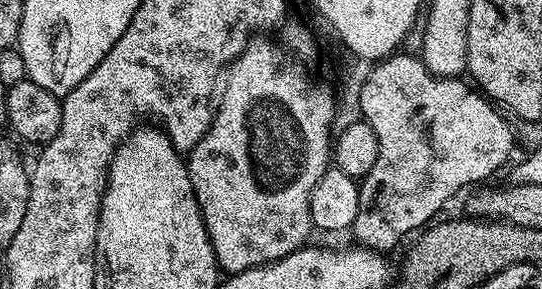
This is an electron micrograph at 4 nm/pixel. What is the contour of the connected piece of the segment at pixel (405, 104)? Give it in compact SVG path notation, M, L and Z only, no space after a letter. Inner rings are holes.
M393 54L373 68L376 69L359 87L363 119L378 134L378 162L359 181L360 205L350 232L356 235L355 243L359 247L388 254L407 232L415 233L435 221L451 196L463 193L469 186L491 181L488 179L513 159L512 128L471 83L463 84L463 79L450 76L435 76L419 55Z

